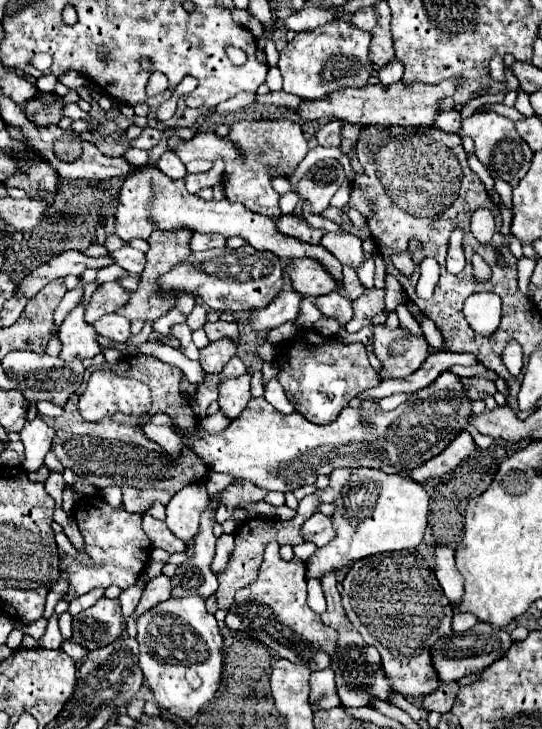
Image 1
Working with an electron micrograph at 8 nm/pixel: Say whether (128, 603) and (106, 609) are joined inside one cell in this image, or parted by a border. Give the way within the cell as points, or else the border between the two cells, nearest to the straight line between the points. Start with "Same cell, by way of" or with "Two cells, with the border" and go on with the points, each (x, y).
Two cells, with the border (118, 599), (120, 601), (121, 613), (123, 618), (123, 630), (121, 633), (121, 637)

